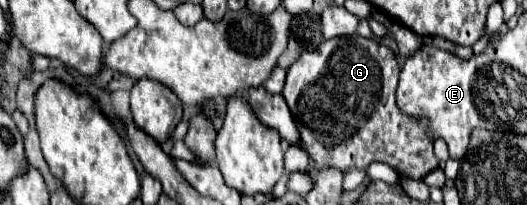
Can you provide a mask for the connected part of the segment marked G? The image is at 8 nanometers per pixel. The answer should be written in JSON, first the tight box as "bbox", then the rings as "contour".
{"bbox":[282,35,440,179],"contour":[[[360,35],[328,39],[318,45],[316,51],[306,51],[292,63],[282,95],[286,97],[290,111],[294,111],[294,119],[302,131],[302,143],[306,143],[304,151],[314,159],[314,167],[336,167],[346,173],[350,167],[366,169],[370,163],[380,161],[414,179],[422,179],[428,171],[438,167],[440,161],[434,155],[434,139],[430,137],[428,119],[410,117],[402,113],[396,103],[394,93],[398,75],[400,67],[396,53],[384,43],[364,39]]]}

